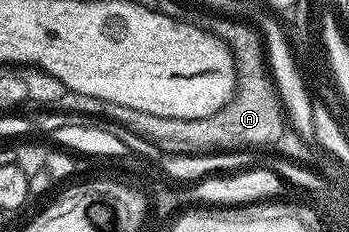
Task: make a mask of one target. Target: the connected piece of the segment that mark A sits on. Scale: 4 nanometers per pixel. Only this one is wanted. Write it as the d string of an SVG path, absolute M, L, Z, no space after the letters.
M215 16L209 22L209 30L219 40L233 38L233 53L237 69L237 88L233 99L217 114L197 120L197 126L189 130L185 146L189 146L189 155L198 152L248 151L257 146L273 146L287 134L285 108L281 105L281 94L273 81L273 72L267 61L265 43L260 34L244 20L234 20L224 16Z

